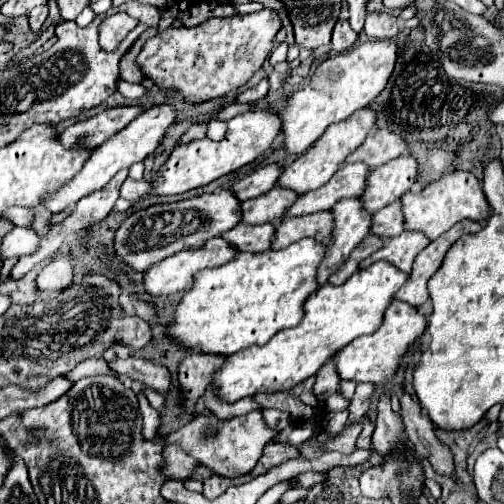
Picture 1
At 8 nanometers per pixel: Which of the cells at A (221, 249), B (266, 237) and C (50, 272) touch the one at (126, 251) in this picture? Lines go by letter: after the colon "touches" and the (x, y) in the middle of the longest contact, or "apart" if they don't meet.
A: touches (180, 251)
B: touches (229, 229)
C: apart

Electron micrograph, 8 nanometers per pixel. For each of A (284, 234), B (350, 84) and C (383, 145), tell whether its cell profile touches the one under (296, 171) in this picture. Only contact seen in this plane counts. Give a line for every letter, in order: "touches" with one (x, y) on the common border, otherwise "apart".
A: apart
B: touches (328, 127)
C: touches (359, 145)

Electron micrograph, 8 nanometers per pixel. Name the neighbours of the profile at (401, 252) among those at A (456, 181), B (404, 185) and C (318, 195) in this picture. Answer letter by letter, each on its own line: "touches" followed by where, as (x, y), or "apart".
A: touches (419, 233)
B: apart
C: apart

